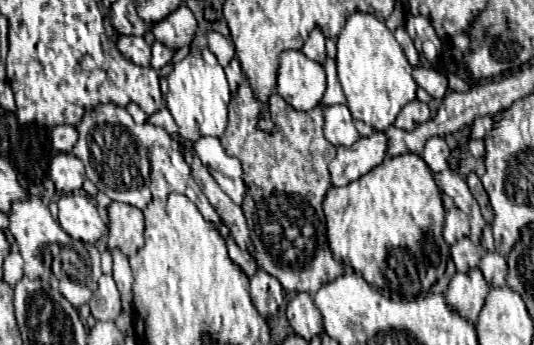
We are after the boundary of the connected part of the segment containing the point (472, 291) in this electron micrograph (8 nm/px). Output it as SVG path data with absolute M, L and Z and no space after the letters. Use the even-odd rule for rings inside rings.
M480 268L468 270L468 272L456 272L454 278L450 280L450 286L446 290L446 300L448 304L466 320L476 322L478 314L486 302L490 286L480 272Z

